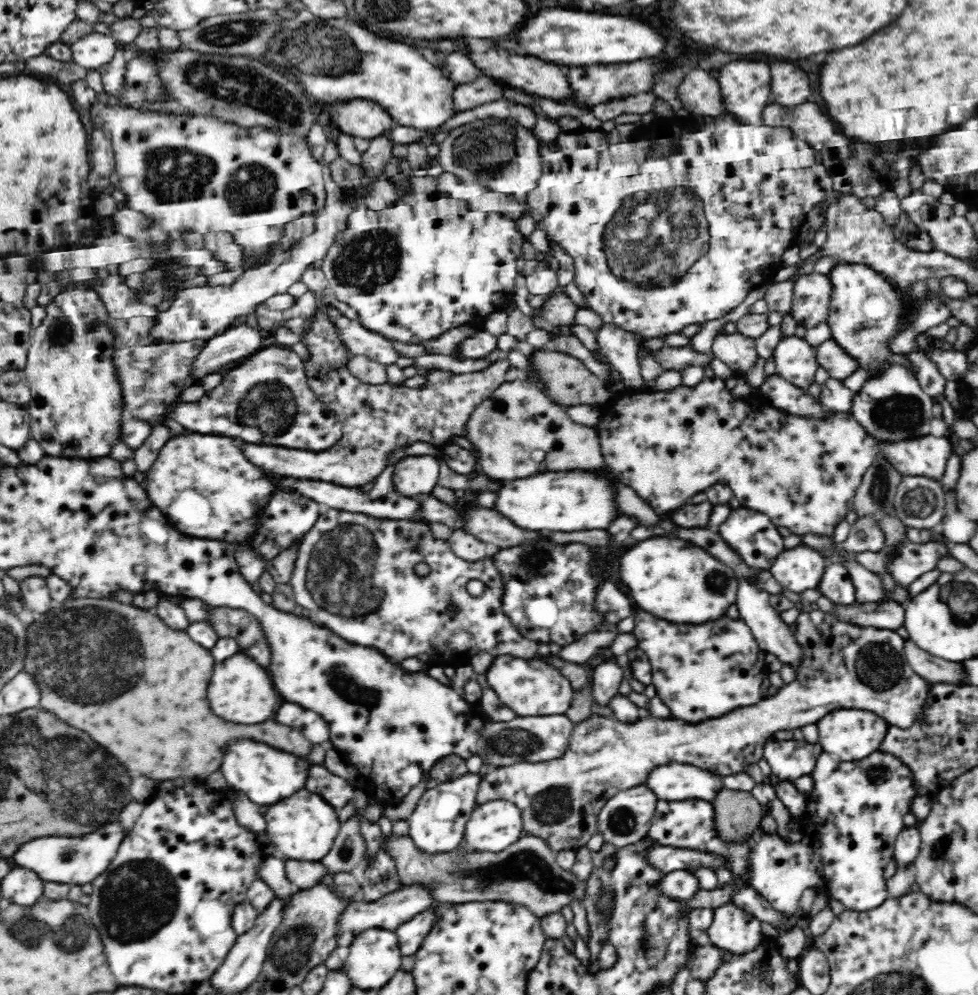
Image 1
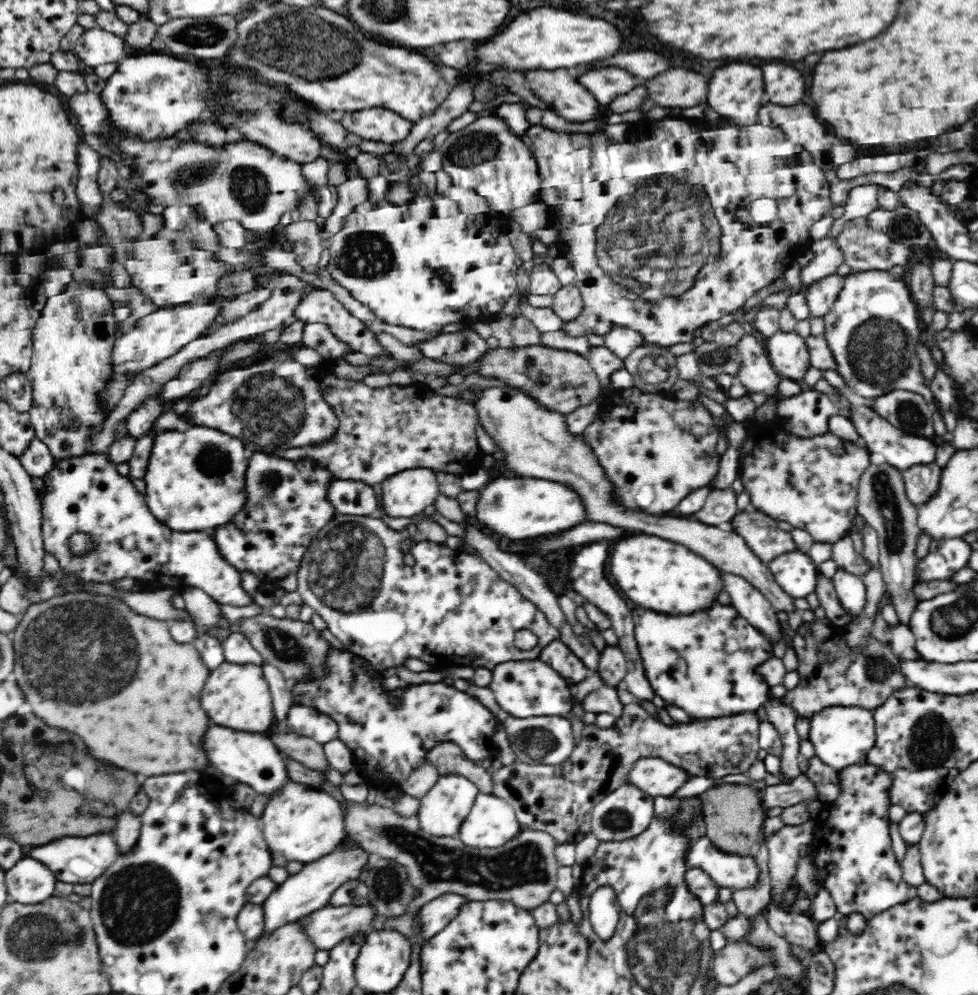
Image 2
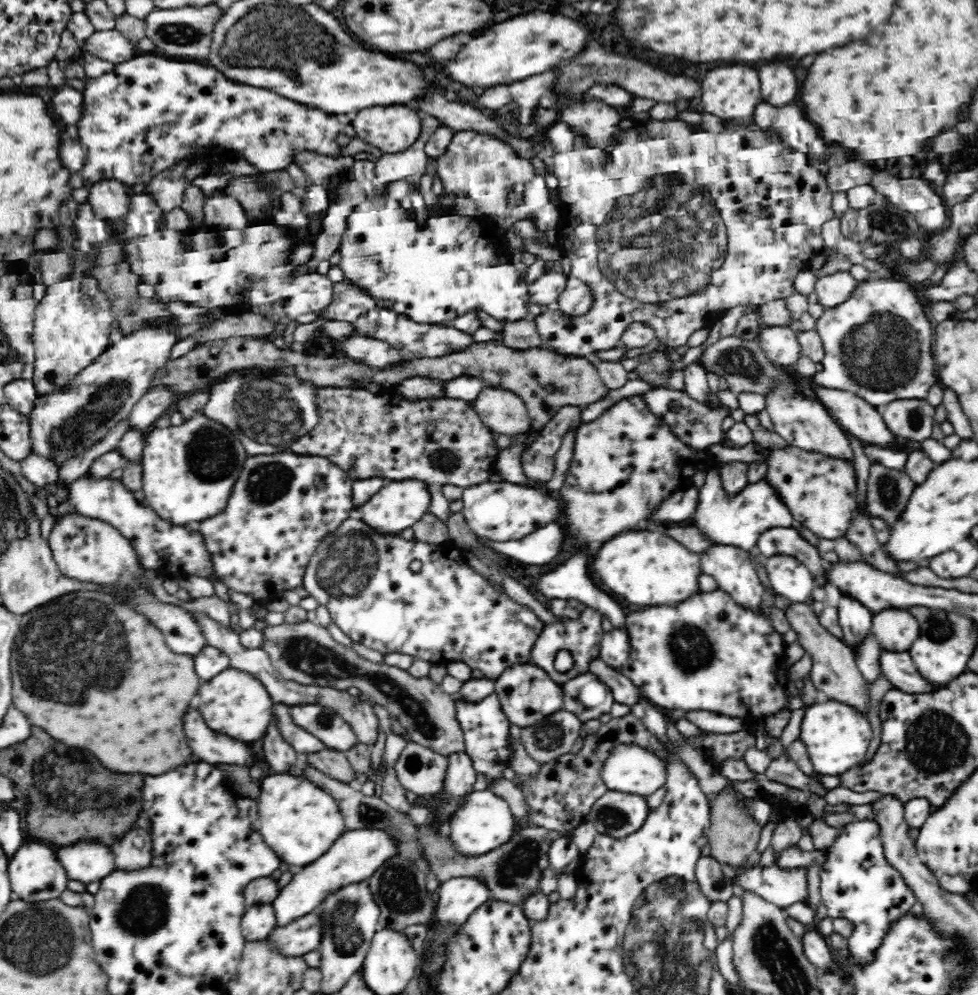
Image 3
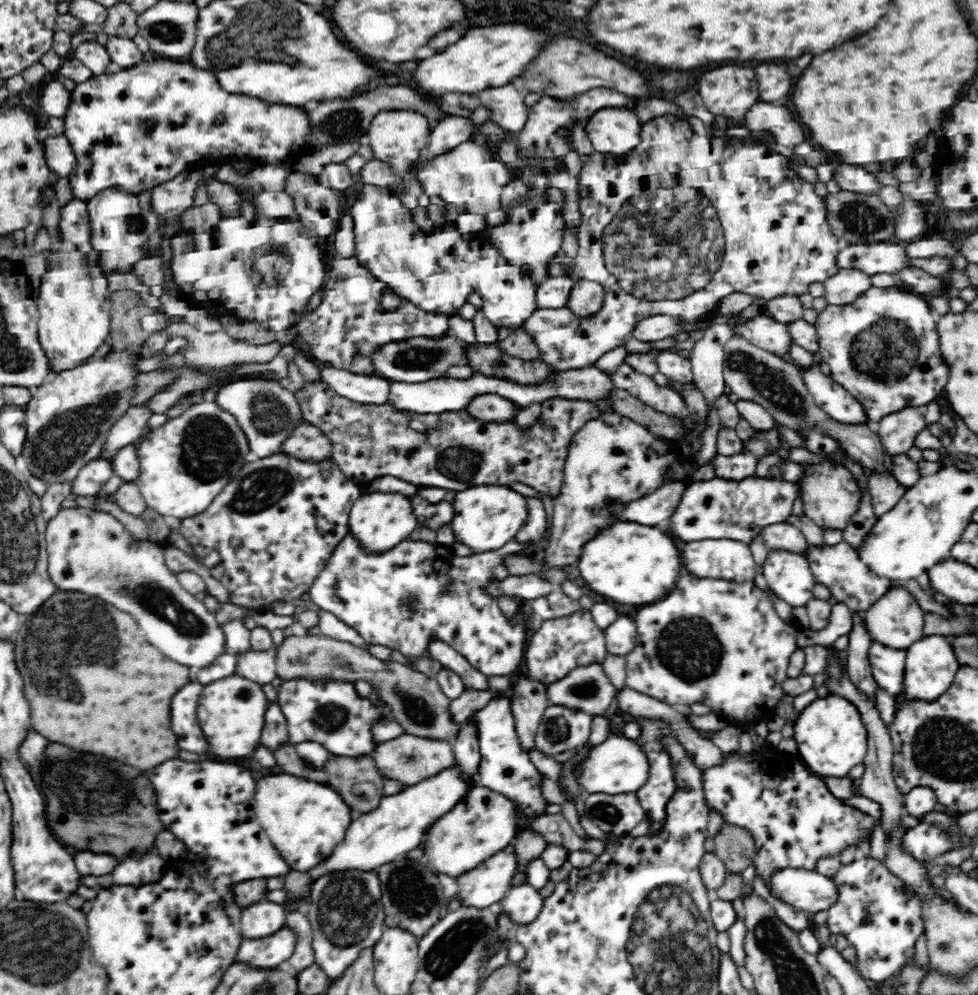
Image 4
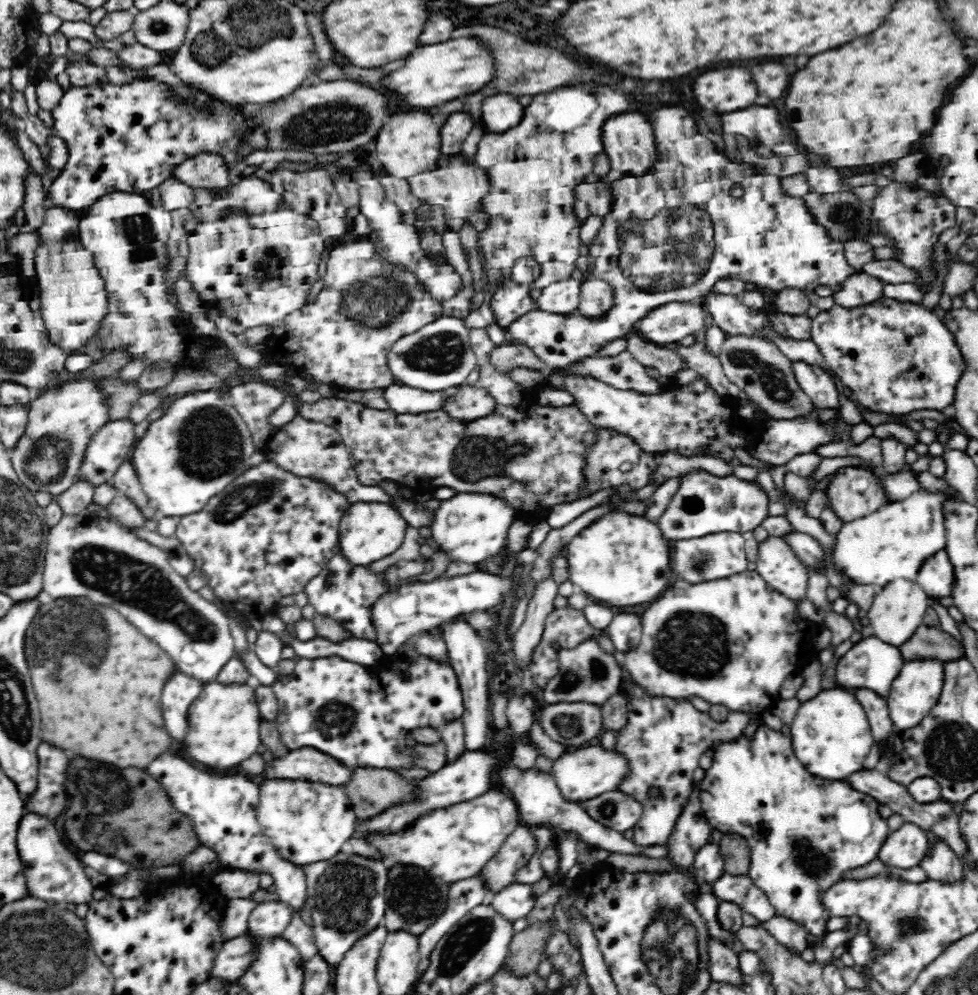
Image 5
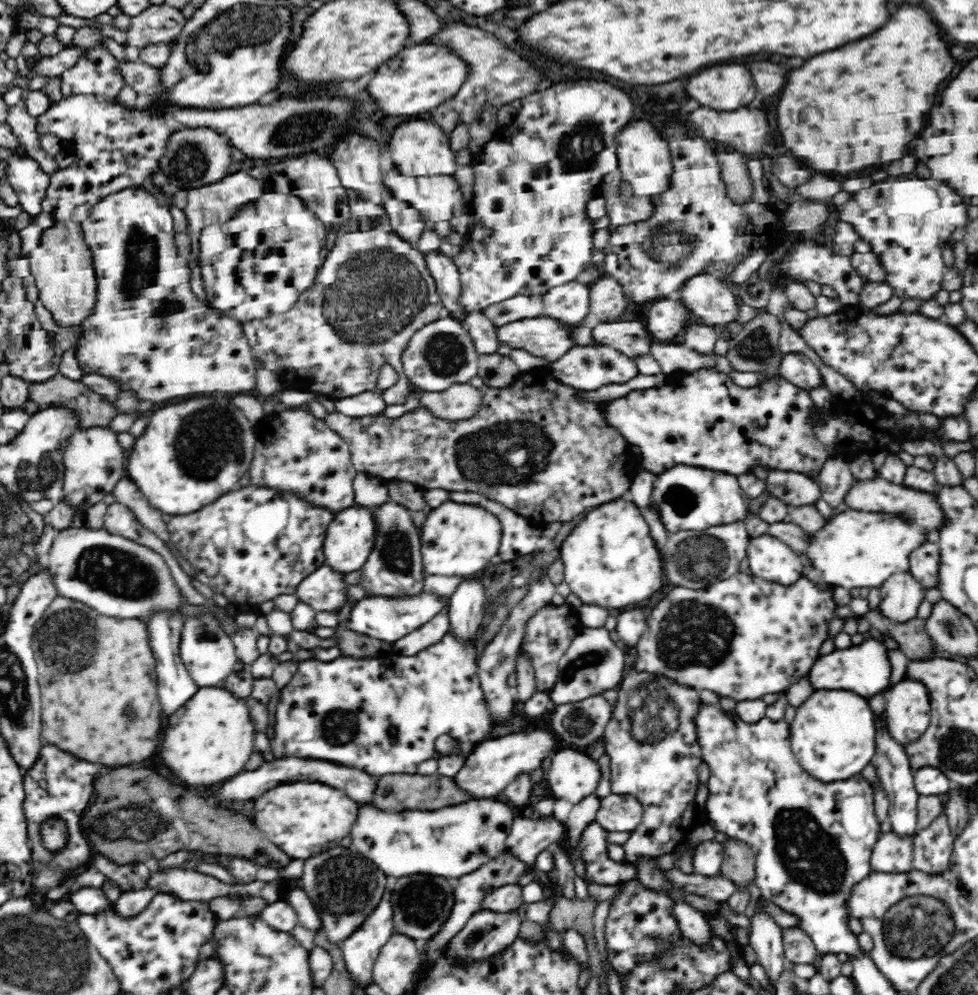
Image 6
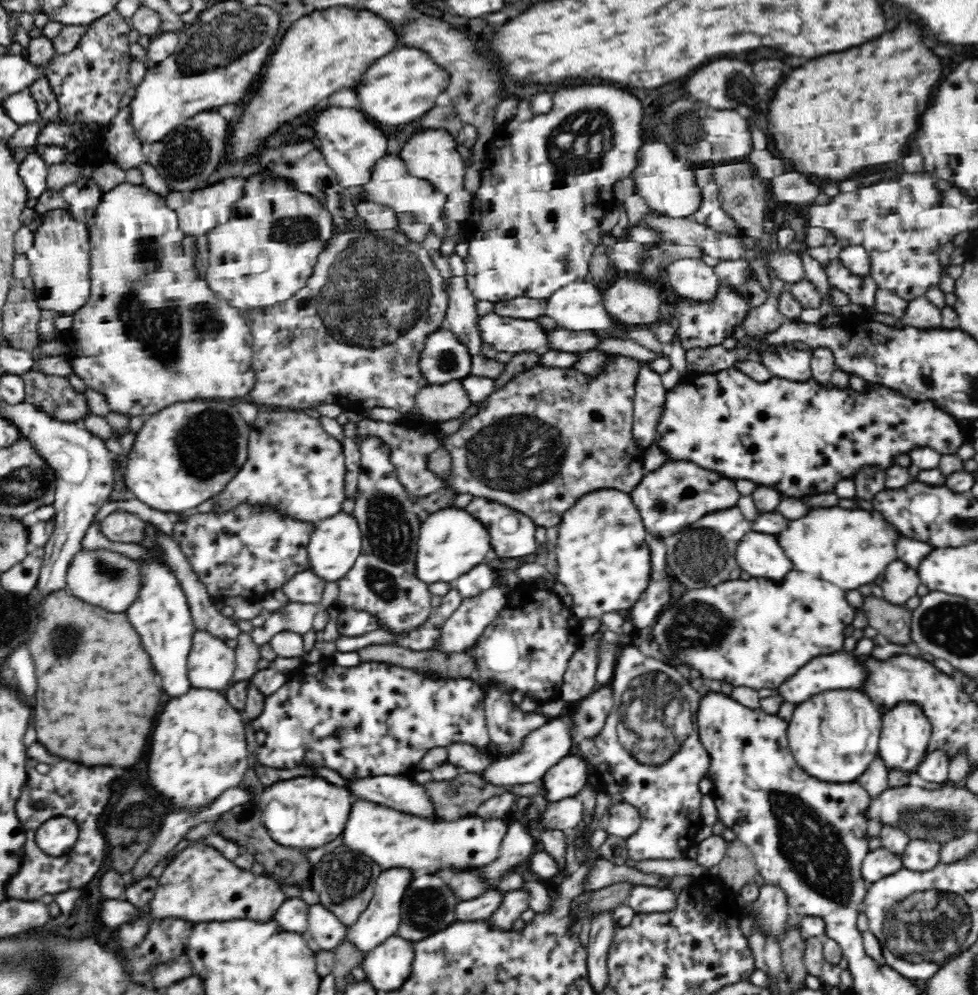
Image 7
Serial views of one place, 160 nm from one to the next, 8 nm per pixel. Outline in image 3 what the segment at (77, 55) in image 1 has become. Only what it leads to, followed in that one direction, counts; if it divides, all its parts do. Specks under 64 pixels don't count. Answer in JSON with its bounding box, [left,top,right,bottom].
[80,29,139,65]

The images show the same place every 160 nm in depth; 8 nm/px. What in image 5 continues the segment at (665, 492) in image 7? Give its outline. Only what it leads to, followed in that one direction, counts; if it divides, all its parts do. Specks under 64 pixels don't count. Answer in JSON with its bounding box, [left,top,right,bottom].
[656,470,768,540]

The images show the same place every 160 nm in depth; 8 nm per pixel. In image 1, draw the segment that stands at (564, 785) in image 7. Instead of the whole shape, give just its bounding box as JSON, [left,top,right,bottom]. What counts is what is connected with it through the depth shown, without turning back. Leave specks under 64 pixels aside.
[645,765,725,802]

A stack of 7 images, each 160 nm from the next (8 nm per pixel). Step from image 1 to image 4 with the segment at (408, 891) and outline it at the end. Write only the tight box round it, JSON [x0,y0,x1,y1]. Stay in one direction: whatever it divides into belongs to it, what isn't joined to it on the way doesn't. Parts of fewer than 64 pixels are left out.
[237,925,299,968]

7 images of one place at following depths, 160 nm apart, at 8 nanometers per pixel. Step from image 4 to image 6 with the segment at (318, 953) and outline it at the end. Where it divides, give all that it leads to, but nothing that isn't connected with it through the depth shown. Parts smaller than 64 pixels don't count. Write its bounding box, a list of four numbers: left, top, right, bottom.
[299,846,386,945]

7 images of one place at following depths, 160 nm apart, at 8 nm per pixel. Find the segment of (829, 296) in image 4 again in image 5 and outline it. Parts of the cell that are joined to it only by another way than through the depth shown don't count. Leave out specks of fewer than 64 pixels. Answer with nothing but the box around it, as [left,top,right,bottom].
[832,271,882,308]

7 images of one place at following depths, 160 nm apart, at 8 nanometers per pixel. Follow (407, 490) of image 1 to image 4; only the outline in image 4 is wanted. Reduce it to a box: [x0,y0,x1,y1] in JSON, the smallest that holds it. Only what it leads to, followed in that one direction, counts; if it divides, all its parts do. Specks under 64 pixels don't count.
[349,492,418,554]

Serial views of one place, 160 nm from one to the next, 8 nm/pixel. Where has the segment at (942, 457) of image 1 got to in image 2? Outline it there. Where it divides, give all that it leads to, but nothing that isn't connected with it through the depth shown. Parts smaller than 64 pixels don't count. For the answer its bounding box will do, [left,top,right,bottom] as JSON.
[851,405,937,471]

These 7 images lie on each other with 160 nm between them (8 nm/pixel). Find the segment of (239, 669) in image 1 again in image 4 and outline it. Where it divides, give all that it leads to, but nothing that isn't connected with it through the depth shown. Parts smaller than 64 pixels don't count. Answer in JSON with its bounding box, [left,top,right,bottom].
[198,672,269,760]

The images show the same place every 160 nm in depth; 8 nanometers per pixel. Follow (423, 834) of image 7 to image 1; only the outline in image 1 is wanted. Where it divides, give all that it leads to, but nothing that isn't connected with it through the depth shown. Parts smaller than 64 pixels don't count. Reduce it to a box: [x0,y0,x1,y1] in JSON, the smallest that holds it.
[464,800,524,853]

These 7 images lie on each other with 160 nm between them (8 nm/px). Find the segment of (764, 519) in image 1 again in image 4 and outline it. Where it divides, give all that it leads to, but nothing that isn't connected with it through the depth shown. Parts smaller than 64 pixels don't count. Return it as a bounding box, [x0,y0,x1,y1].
[761,523,809,556]

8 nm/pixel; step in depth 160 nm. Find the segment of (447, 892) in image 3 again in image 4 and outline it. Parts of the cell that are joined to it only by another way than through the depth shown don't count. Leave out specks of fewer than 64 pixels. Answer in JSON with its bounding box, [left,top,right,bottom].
[454,843,516,909]

